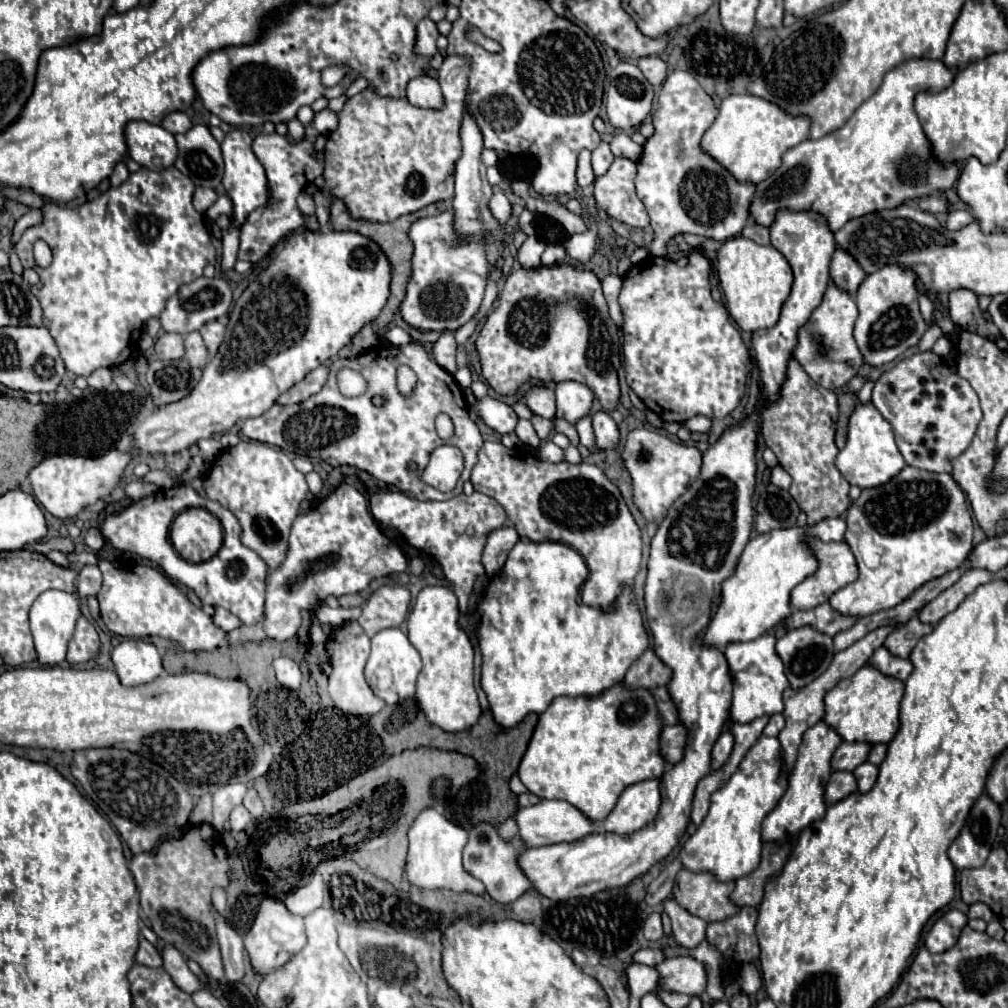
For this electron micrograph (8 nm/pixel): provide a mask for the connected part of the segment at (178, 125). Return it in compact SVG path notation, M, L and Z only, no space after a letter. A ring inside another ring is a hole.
M173 111L163 117L161 127L167 129L169 133L185 133L191 127L191 121L183 111Z

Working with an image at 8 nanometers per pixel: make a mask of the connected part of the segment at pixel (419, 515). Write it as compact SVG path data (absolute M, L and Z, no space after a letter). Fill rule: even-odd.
M379 491L371 497L371 515L375 517L377 523L395 527L397 531L403 533L409 545L433 555L437 563L441 565L445 577L453 583L453 591L459 599L459 607L465 613L467 611L467 599L473 589L473 583L479 575L485 575L485 567L481 563L481 553L487 541L487 535L493 529L499 529L507 515L501 509L501 505L483 495L483 493L473 493L473 495L459 495L447 501L417 501L401 491ZM467 525L475 527L475 535L467 537L465 529Z

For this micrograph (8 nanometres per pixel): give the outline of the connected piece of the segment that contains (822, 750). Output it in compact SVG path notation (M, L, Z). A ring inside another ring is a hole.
M819 721L817 725L813 725L805 731L805 737L799 745L797 761L789 775L789 789L785 791L785 795L781 797L777 807L763 821L763 841L783 841L789 835L797 835L809 823L813 823L825 815L825 809L827 809L825 785L831 777L833 753L841 745L841 741L843 741L841 735L825 721Z

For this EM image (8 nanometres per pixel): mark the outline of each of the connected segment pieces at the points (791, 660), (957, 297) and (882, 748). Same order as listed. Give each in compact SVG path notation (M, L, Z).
M809 625L789 629L777 641L777 655L783 659L791 687L799 689L809 685L831 665L835 657L833 637Z
M955 289L949 293L949 317L963 329L981 333L992 340L1001 338L999 329L981 317L977 295L969 289Z
M877 743L871 747L871 753L869 753L869 759L873 765L881 765L881 761L885 759L885 753L887 753L887 745L885 743Z

